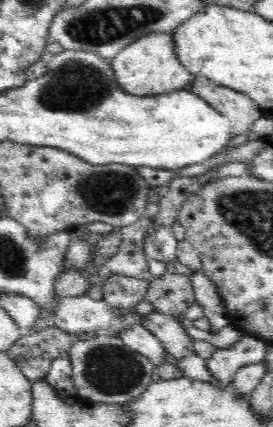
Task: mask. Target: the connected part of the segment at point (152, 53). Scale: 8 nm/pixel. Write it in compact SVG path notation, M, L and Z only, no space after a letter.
M170 33L146 35L138 41L124 47L110 60L110 68L114 72L116 84L126 95L146 98L147 96L162 96L174 91L187 89L194 79L186 72L186 68L179 63L175 53L173 37Z

